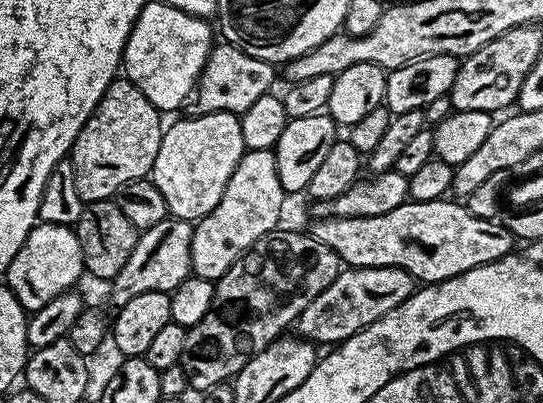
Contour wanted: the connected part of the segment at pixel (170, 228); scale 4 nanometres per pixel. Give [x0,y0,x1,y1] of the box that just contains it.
[109,215,194,307]

